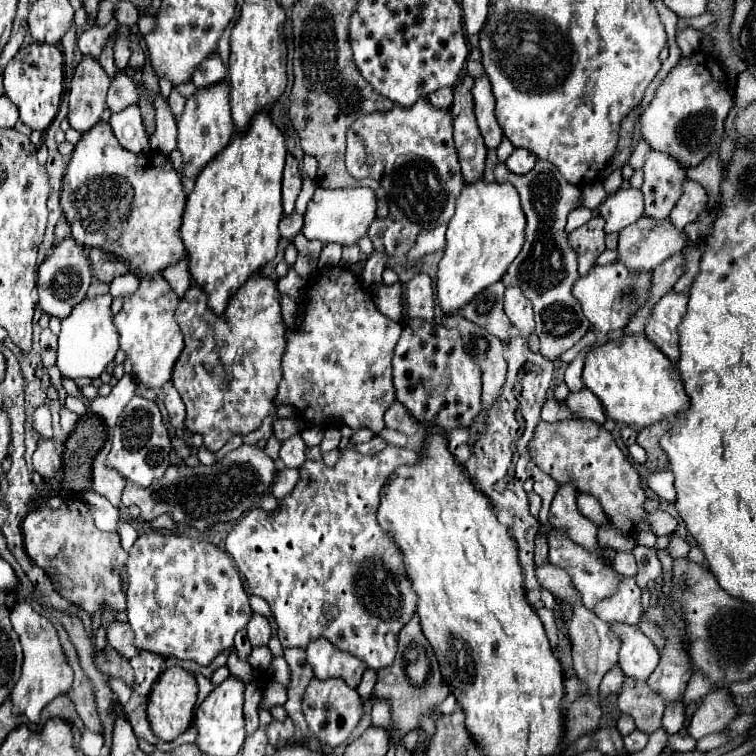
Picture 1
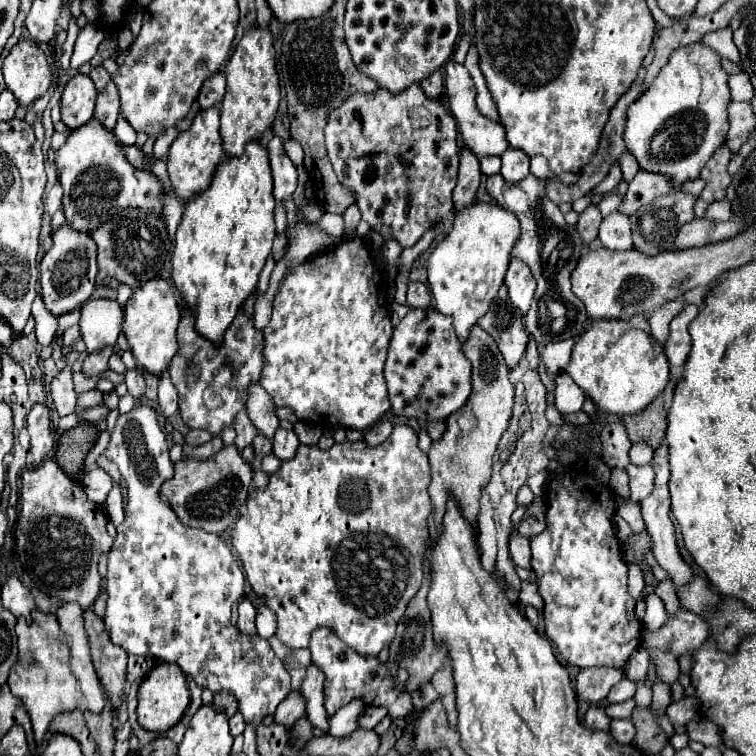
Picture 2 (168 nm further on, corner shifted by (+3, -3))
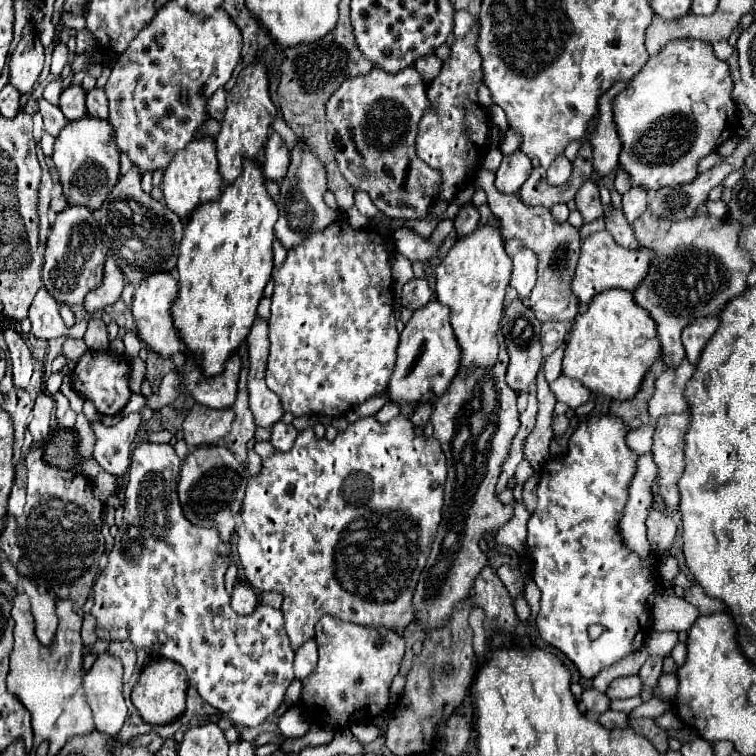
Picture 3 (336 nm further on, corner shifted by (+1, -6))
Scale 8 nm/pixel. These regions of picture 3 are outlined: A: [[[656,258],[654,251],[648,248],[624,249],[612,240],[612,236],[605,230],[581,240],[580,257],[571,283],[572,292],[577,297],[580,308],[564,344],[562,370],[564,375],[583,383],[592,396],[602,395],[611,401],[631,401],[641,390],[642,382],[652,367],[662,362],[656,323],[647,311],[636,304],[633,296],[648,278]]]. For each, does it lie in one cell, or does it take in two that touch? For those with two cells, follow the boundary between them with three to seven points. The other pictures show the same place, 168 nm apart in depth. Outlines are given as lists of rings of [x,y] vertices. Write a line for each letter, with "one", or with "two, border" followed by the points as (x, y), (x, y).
A: two, border (632, 294), (623, 289), (603, 290), (588, 304), (580, 307)

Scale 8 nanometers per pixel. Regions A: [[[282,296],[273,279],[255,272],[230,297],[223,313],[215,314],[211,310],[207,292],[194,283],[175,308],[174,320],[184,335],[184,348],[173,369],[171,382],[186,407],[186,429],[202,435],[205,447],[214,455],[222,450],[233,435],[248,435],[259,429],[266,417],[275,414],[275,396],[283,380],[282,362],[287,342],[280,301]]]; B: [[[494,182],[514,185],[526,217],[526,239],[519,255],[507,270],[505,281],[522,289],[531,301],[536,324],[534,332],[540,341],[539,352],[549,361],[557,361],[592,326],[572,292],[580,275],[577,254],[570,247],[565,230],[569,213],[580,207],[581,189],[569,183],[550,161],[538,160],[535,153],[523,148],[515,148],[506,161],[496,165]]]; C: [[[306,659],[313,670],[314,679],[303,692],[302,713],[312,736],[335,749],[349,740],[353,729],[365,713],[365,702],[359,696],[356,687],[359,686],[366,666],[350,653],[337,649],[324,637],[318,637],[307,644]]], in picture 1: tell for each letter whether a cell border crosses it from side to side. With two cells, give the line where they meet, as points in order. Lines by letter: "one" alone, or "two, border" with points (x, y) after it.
A: one
B: two, border (538, 160), (529, 171), (522, 174), (513, 172), (504, 162)
C: two, border (314, 678), (338, 677), (355, 688)

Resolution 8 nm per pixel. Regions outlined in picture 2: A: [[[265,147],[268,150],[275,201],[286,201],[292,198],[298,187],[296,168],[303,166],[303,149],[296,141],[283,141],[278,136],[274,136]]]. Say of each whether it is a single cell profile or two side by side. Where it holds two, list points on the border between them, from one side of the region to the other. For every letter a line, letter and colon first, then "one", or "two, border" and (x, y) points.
A: two, border (283, 141), (282, 144), (286, 155), (296, 167)

